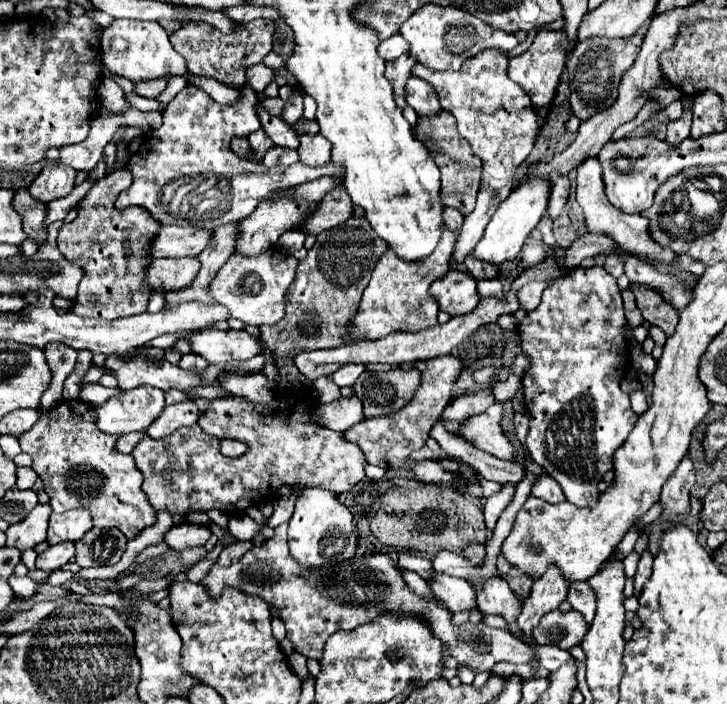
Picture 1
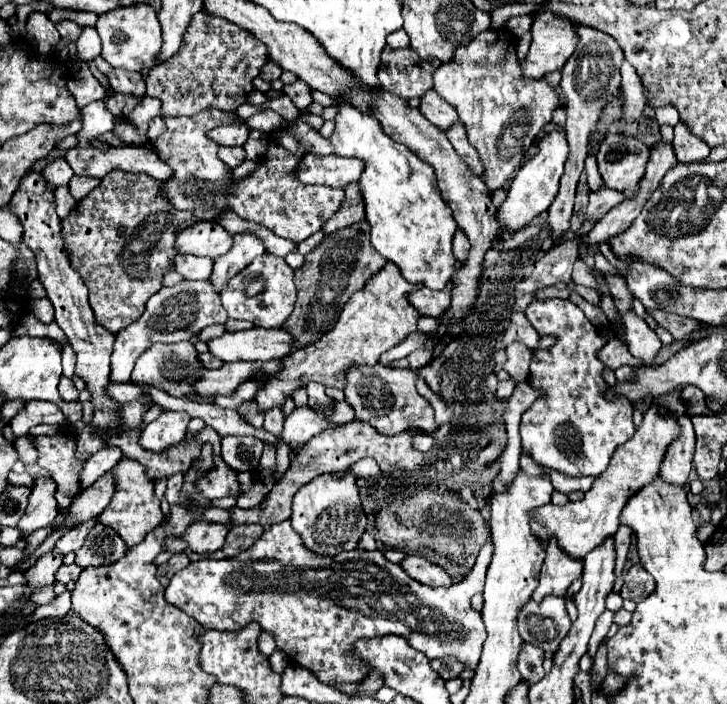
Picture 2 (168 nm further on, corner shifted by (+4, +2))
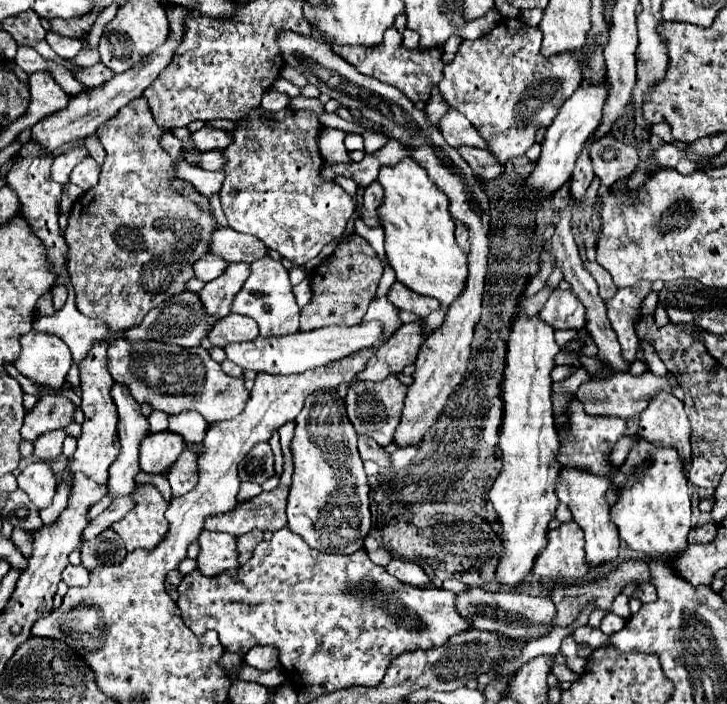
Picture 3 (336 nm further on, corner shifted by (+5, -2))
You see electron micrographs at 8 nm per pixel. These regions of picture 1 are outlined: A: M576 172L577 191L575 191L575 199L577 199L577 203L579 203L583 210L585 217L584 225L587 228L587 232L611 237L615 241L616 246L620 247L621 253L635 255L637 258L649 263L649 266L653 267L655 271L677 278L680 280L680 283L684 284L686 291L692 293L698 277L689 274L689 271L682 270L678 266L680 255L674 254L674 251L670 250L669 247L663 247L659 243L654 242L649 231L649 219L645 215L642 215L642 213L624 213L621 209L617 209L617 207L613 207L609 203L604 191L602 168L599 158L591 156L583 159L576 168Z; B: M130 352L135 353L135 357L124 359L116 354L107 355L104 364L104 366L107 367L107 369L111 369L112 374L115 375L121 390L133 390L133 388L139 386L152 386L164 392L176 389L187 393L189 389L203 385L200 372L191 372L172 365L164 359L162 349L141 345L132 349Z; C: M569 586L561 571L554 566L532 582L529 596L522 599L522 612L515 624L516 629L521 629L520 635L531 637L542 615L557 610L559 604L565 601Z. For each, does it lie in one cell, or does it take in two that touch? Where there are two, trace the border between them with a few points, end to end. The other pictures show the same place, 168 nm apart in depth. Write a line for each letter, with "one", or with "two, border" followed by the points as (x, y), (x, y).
A: one
B: one
C: one

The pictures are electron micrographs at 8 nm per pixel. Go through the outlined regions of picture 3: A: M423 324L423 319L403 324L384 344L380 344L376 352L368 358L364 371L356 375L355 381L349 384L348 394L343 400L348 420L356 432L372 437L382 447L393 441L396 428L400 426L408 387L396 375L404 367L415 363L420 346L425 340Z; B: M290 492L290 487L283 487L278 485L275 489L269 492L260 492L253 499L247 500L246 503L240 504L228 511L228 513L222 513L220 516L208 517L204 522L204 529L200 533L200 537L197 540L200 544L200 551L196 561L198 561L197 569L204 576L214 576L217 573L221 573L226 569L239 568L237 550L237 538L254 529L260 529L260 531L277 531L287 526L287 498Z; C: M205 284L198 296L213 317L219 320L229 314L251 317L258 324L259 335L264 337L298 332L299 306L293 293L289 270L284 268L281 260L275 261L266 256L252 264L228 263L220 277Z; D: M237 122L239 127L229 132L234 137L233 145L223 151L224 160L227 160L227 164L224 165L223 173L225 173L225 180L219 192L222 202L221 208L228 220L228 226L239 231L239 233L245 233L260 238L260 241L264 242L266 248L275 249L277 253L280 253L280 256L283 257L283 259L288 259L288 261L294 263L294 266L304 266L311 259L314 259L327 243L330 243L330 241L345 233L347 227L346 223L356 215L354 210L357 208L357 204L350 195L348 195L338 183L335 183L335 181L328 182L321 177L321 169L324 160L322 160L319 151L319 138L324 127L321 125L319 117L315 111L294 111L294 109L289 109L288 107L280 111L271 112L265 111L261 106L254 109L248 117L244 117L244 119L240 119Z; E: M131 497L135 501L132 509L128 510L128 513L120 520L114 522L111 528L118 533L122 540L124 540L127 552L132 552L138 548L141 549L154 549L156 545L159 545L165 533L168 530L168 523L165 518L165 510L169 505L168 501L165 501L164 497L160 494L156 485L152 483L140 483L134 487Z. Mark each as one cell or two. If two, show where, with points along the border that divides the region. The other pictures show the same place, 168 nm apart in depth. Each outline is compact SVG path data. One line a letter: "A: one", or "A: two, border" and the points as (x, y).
A: two, border (395, 375), (388, 374), (381, 380), (355, 380)
B: two, border (205, 530), (224, 531), (231, 533), (236, 538)
C: two, border (251, 264), (250, 272), (229, 304), (229, 313)
D: one
E: one

